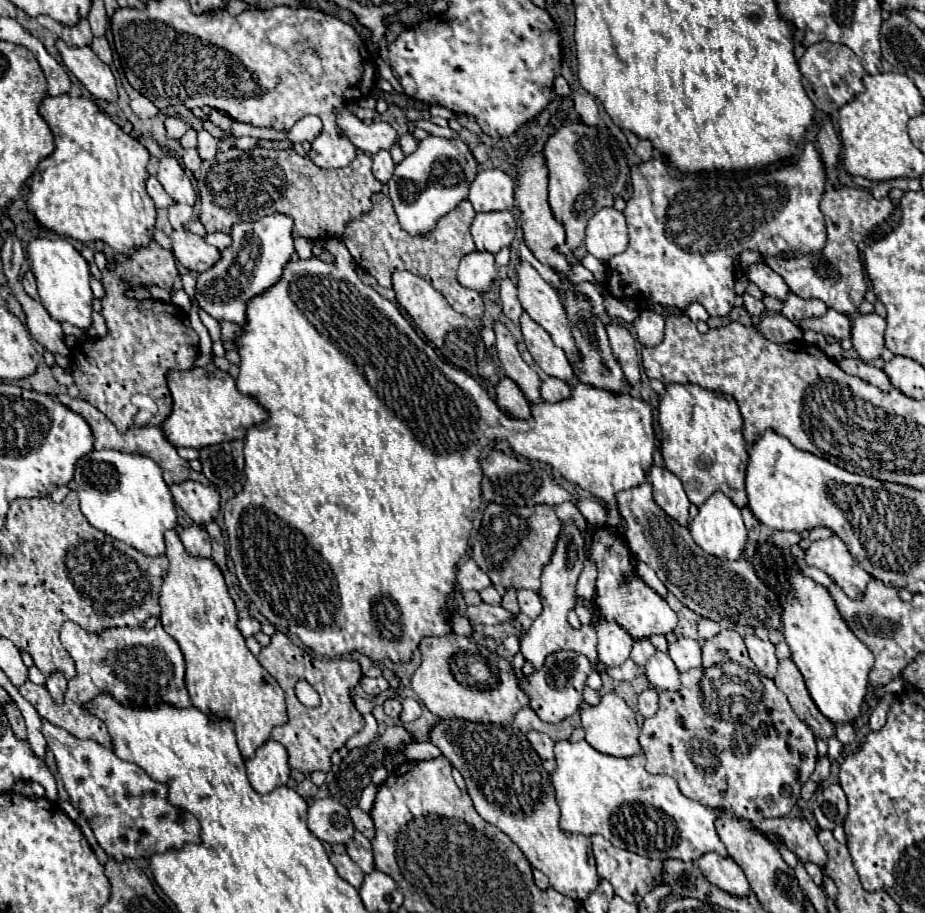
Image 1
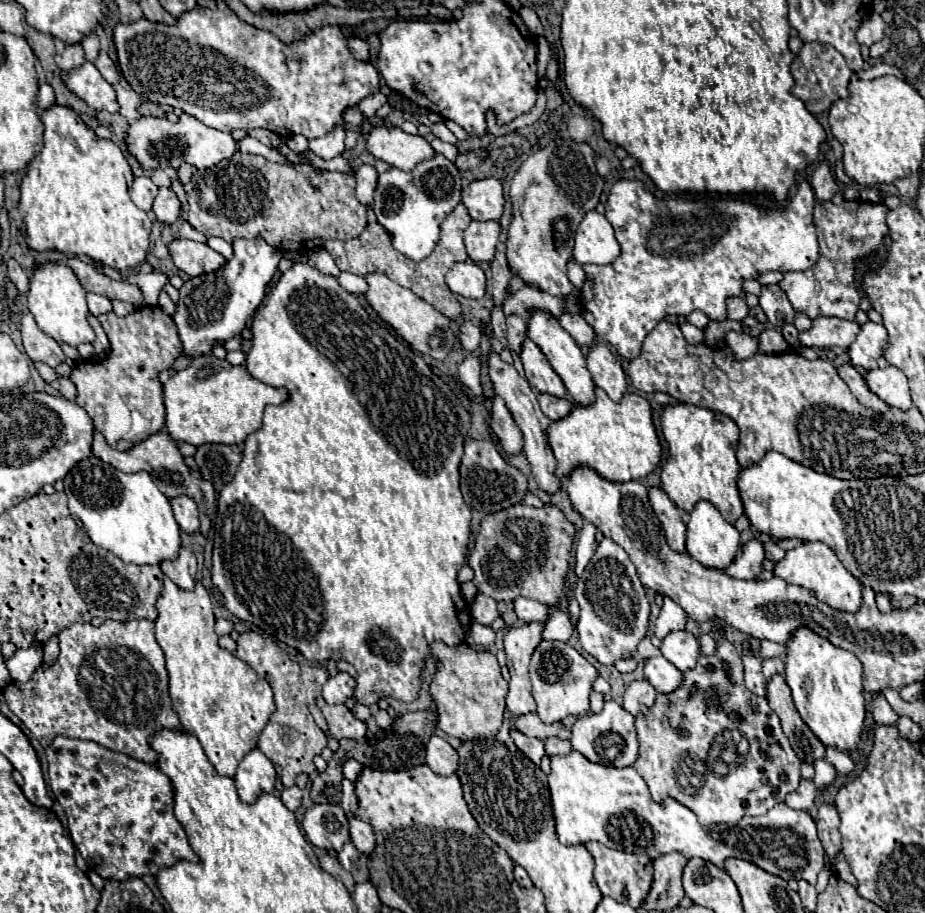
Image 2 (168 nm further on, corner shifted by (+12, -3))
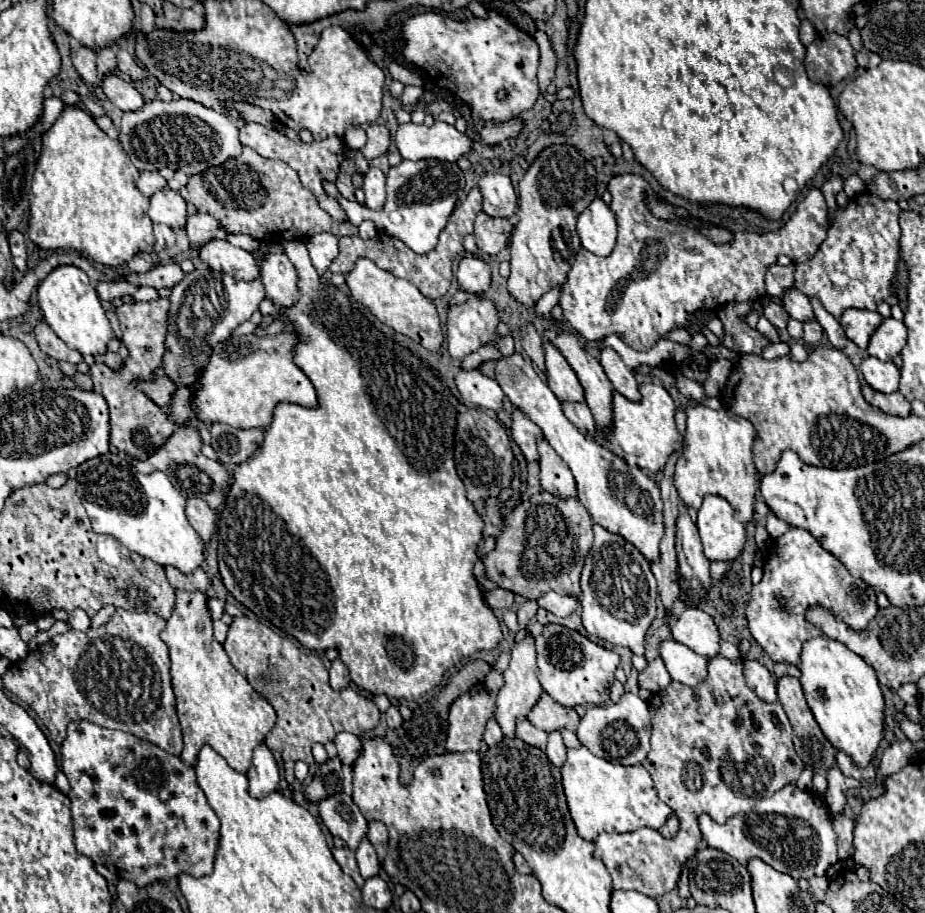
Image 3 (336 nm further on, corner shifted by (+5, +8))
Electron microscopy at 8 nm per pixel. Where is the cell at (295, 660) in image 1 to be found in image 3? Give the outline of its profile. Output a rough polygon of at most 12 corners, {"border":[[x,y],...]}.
{"border":[[235,617],[231,663],[277,713],[265,745],[313,765],[313,743],[363,735],[373,701],[333,691],[325,663]]}

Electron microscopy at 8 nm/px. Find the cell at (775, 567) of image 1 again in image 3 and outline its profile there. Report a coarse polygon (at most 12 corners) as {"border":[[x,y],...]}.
{"border":[[815,637],[799,669],[825,737],[869,765],[883,739],[873,667]]}

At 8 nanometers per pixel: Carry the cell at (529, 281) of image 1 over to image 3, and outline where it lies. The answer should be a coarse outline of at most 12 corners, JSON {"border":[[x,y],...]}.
{"border":[[559,329],[551,343],[585,389],[597,425],[611,423],[613,385],[581,337]]}

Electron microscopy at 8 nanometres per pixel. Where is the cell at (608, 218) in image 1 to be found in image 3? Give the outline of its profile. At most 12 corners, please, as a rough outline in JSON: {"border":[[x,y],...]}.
{"border":[[591,201],[577,219],[587,251],[607,257],[617,243],[615,213]]}

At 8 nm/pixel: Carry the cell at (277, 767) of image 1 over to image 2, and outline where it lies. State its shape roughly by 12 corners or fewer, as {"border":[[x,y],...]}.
{"border":[[258,748],[240,762],[240,800],[254,804],[274,790],[276,770]]}

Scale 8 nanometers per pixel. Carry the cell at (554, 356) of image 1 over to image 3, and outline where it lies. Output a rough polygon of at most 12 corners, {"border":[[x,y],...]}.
{"border":[[543,343],[547,383],[559,401],[585,401],[567,359]]}

